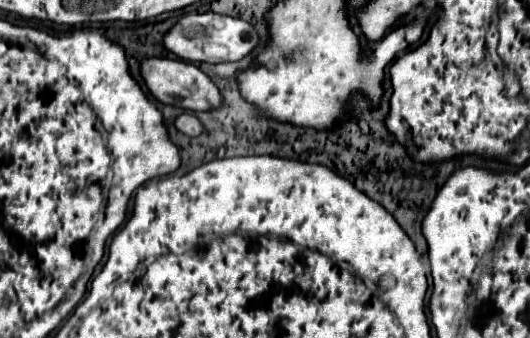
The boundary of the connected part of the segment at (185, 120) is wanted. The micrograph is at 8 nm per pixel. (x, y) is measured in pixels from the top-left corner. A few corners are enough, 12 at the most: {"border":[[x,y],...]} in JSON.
{"border":[[180,114],[176,128],[186,136],[200,136],[202,122],[194,114]]}

